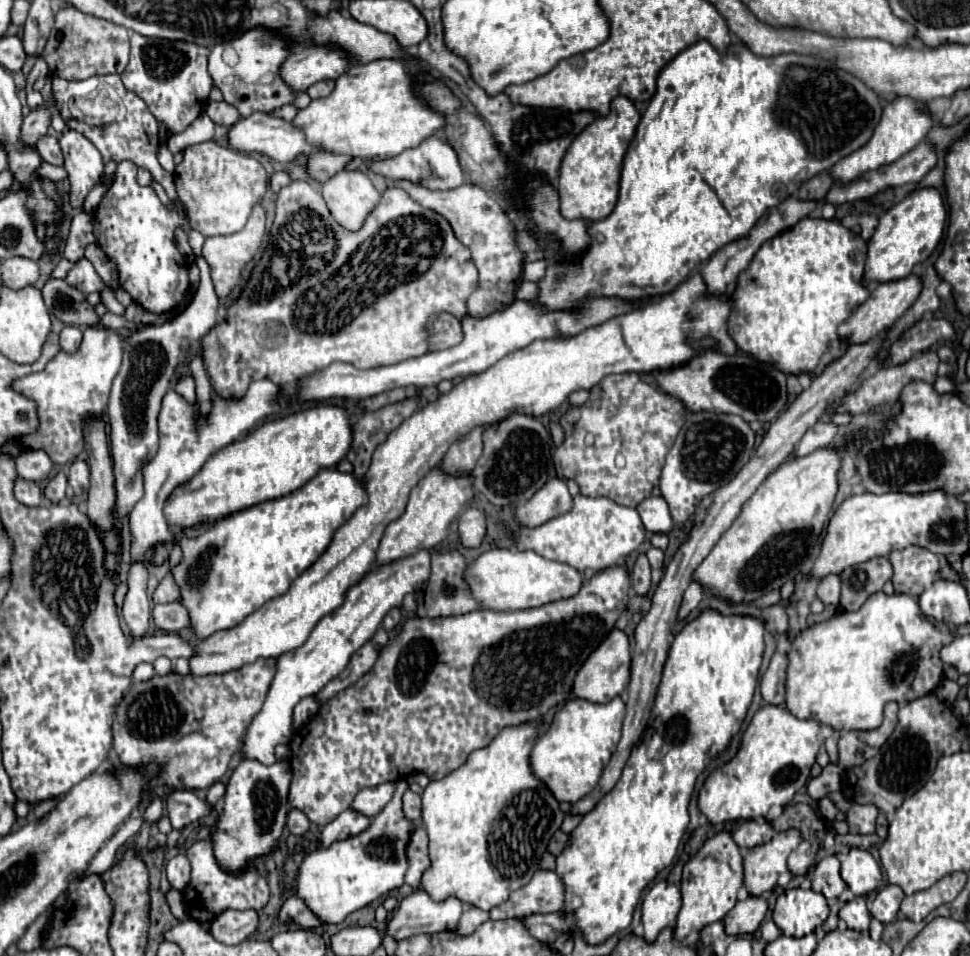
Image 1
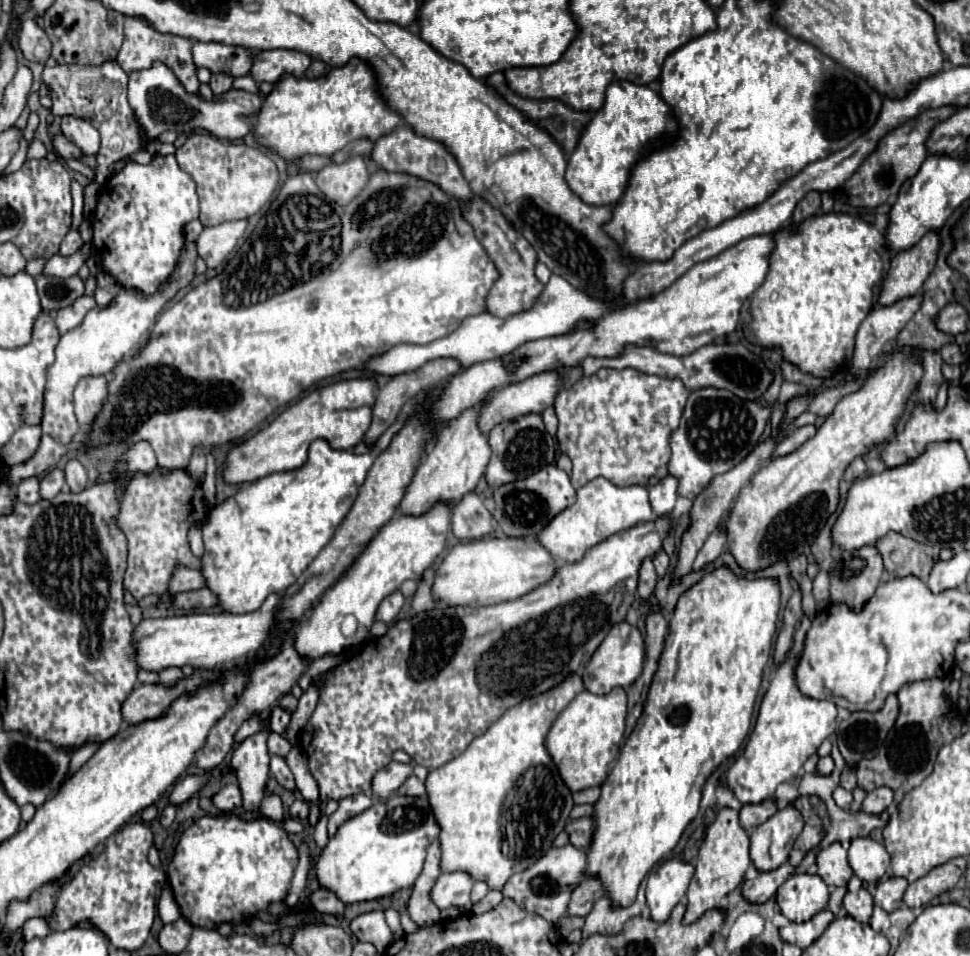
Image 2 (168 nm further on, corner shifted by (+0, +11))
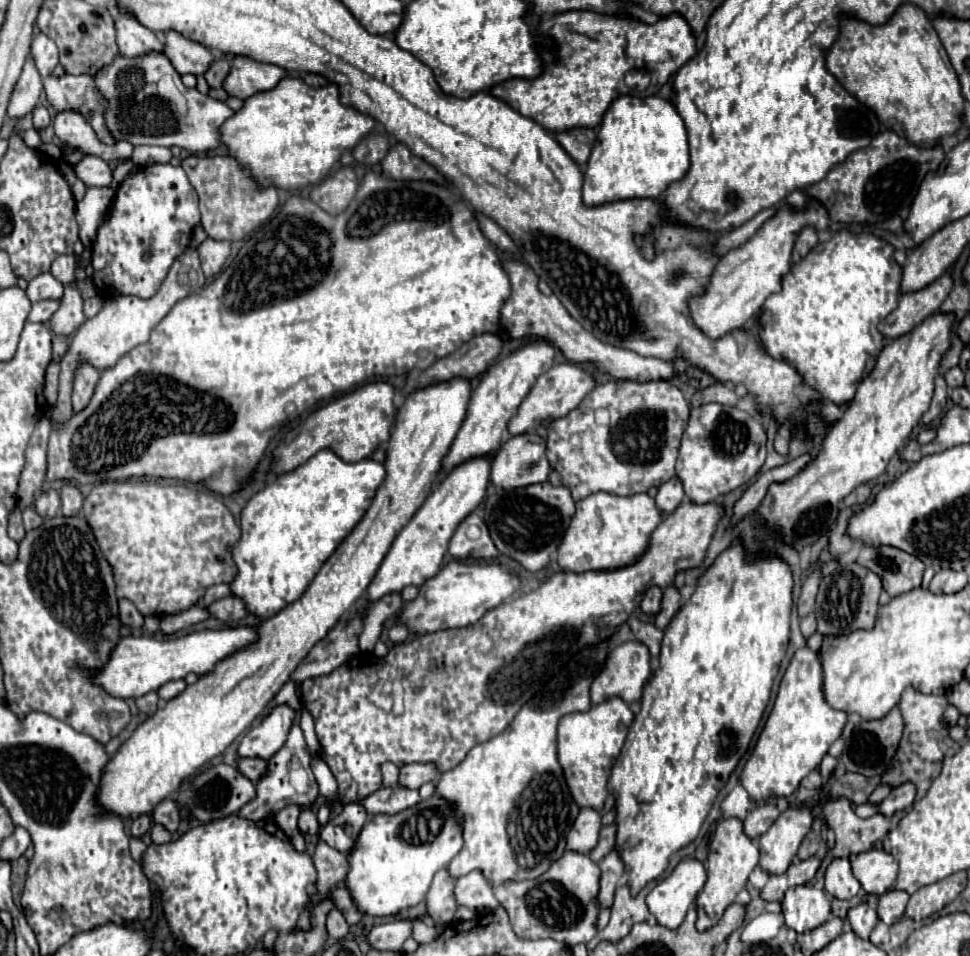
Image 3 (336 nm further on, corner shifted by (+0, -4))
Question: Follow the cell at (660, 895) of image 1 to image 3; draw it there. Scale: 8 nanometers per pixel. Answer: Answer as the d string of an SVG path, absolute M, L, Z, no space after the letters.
M686 858L648 892L646 904L656 916L658 924L666 928L678 928L706 884L706 868L696 858Z

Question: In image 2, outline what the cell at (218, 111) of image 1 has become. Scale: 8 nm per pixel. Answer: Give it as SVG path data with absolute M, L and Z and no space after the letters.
M212 75L210 87L212 87L212 93L216 97L220 97L222 93L226 93L226 91L232 89L232 77L230 75Z

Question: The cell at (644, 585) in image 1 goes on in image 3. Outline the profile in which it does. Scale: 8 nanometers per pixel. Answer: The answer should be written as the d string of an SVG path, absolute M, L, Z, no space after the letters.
M652 586L652 588L644 594L644 598L642 598L642 602L640 602L640 608L642 608L642 612L646 612L646 614L658 614L658 612L660 612L660 602L662 602L662 590L660 590L658 586Z

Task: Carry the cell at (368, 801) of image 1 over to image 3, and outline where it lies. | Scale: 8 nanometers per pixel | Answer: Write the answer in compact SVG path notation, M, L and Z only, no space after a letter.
M406 764L400 770L400 786L406 788L420 788L426 782L436 782L440 776L436 764Z

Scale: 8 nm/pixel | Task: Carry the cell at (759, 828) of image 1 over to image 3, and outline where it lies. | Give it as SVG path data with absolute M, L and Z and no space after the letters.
M760 804L756 806L754 810L748 812L746 820L744 820L744 832L750 836L750 838L758 838L762 836L772 824L774 820L778 818L778 808L774 804Z

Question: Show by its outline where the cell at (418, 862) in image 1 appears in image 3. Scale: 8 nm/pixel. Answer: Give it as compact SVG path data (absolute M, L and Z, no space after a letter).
M440 870L426 894L426 912L432 916L434 924L448 924L454 920L458 902L454 900L454 878L448 870Z

